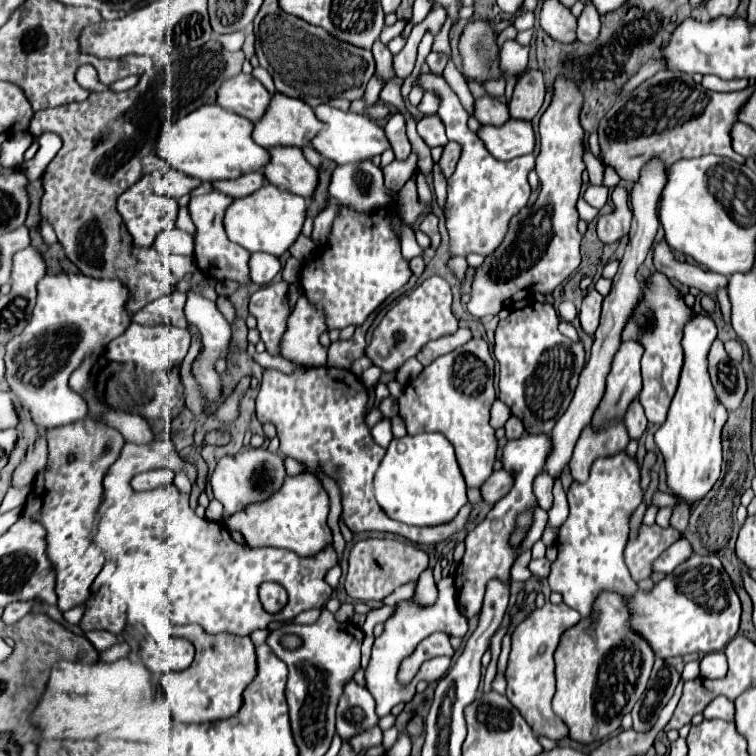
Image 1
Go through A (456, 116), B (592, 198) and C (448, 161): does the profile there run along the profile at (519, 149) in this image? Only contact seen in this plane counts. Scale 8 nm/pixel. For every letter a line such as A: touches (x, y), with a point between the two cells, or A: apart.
A: touches (493, 155)
B: apart
C: apart

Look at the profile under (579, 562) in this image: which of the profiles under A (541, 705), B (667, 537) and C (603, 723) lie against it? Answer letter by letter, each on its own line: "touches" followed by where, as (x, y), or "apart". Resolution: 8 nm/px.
A: touches (573, 609)
B: touches (626, 565)
C: touches (599, 595)

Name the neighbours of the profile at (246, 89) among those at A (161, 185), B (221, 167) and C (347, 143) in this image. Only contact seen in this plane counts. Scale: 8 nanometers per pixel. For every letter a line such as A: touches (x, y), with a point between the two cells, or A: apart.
A: apart
B: touches (233, 112)
C: apart

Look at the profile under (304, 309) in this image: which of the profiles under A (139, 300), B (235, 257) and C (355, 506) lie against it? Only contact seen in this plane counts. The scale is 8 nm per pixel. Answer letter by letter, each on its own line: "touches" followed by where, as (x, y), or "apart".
A: apart
B: apart
C: touches (311, 367)

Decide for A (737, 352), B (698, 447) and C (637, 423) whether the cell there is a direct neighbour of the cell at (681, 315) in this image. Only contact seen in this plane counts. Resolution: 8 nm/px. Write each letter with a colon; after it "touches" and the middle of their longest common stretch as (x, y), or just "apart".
A: apart
B: touches (681, 368)
C: touches (643, 411)

